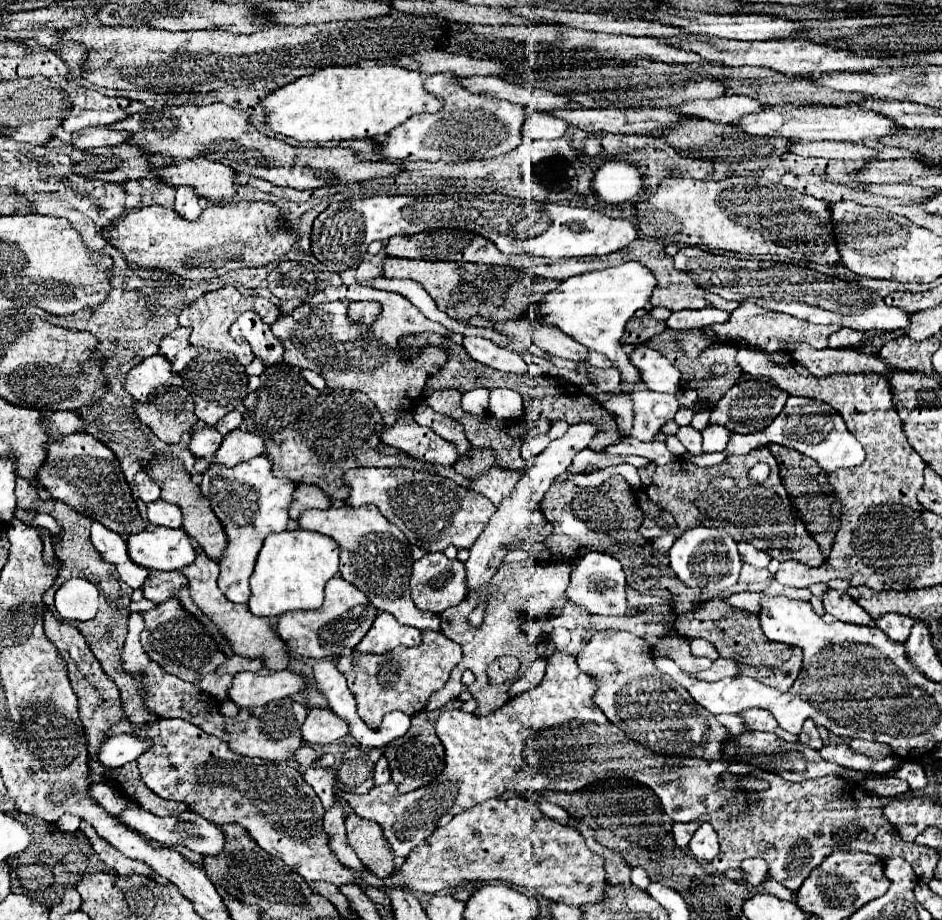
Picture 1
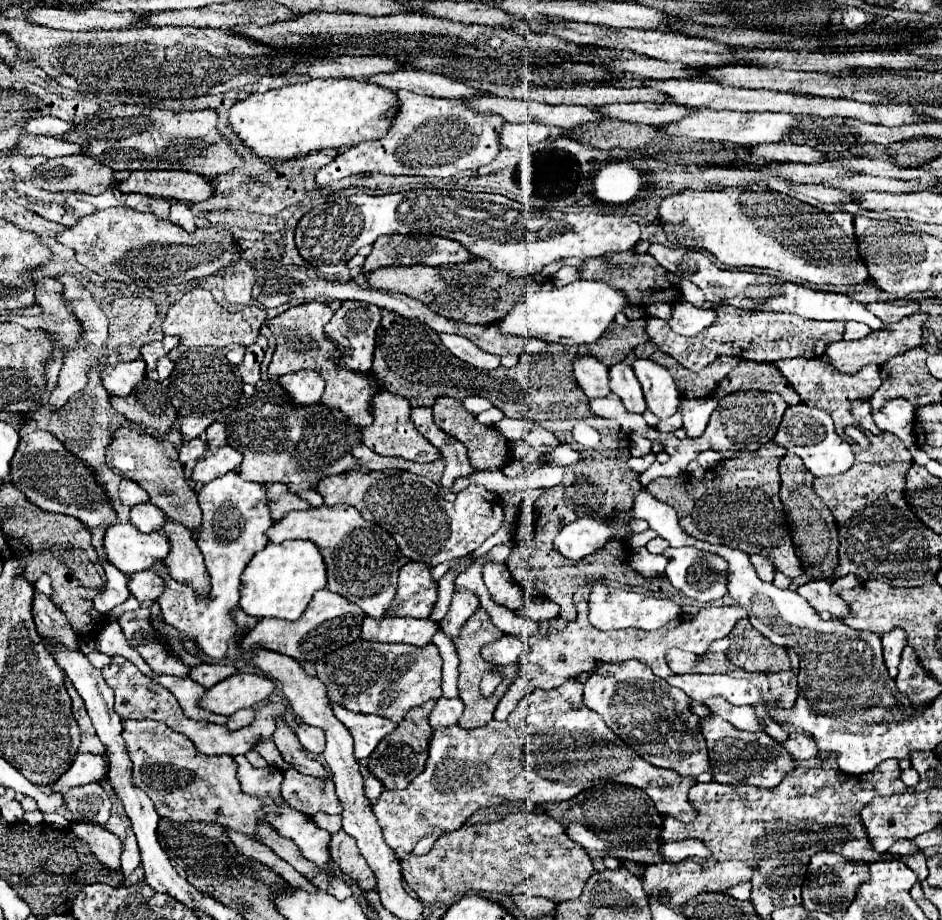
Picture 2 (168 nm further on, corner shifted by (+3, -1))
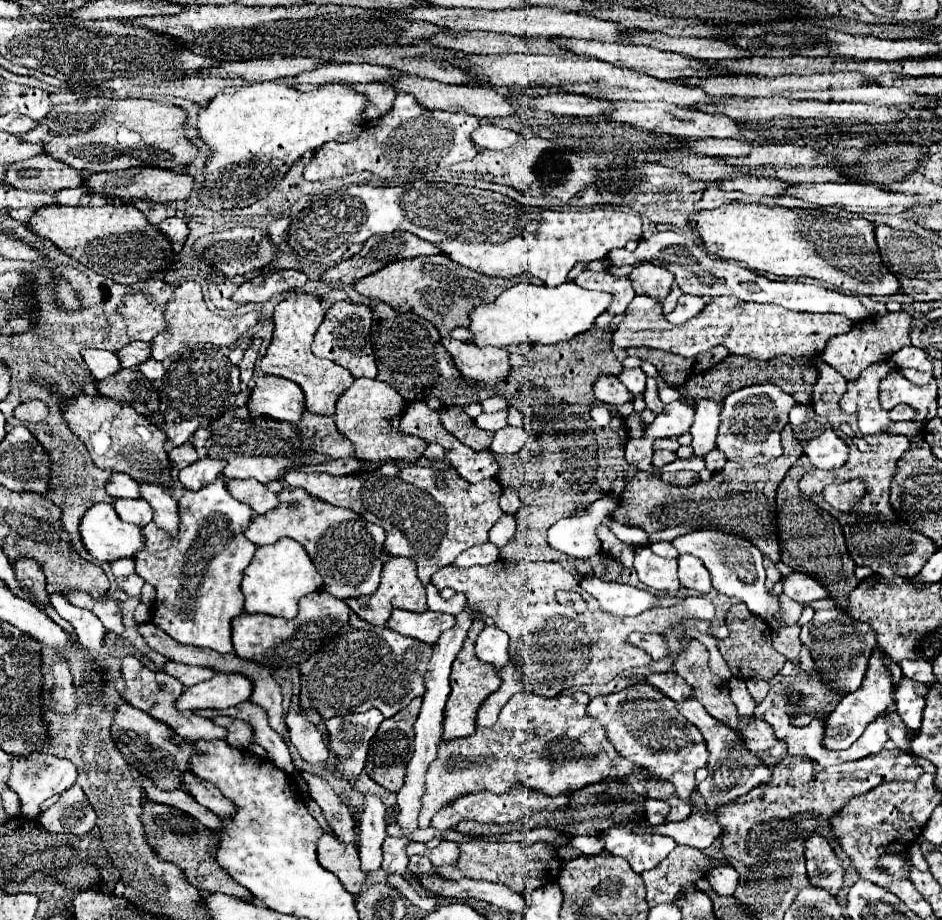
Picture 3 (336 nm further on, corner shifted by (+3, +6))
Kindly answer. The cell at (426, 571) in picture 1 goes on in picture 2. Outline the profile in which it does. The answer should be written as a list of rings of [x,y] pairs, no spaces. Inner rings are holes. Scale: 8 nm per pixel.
[[[408,562],[398,572],[396,600],[388,608],[388,616],[428,618],[436,604],[436,582],[430,578],[430,566],[422,562]]]

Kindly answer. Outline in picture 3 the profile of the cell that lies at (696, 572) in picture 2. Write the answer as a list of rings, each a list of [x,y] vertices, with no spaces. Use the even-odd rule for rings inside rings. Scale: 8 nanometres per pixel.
[[[684,553],[678,557],[678,579],[680,579],[682,587],[694,589],[696,593],[702,593],[702,595],[706,595],[714,589],[708,569],[692,553]]]

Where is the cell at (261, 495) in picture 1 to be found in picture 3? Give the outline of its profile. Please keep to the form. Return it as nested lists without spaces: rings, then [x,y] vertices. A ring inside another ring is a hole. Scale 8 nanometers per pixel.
[[[222,477],[198,491],[186,491],[178,503],[180,537],[168,541],[162,529],[148,523],[142,529],[146,549],[134,559],[136,573],[154,585],[158,593],[152,605],[152,623],[184,645],[230,653],[230,621],[244,611],[244,595],[240,589],[242,573],[256,551],[256,545],[244,535],[254,519],[254,511],[228,493]]]

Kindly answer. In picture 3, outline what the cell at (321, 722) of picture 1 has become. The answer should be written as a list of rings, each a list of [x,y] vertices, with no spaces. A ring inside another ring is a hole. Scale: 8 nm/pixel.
[[[290,707],[286,715],[286,725],[290,729],[290,741],[300,751],[304,761],[316,765],[328,759],[328,747],[324,745],[320,731],[316,729],[316,725],[300,715],[298,707]]]

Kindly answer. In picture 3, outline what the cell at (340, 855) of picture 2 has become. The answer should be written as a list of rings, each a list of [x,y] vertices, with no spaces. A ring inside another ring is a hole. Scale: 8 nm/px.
[[[324,833],[318,841],[318,861],[324,869],[332,871],[350,893],[358,893],[366,883],[368,873],[360,867],[358,845],[342,843],[334,833]]]

